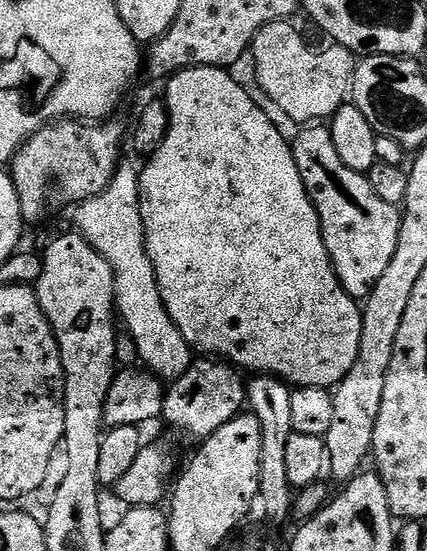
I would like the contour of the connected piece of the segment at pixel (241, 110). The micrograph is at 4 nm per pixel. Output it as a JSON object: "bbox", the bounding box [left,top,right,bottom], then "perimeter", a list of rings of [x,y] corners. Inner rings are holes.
{"bbox":[139,66,361,388],"perimeter":[[[196,66],[190,70],[180,70],[177,74],[172,75],[168,79],[169,87],[165,90],[163,101],[169,108],[169,127],[167,128],[167,136],[163,140],[163,144],[154,152],[148,155],[149,162],[144,167],[140,167],[139,173],[139,196],[141,197],[141,215],[143,216],[143,228],[145,229],[145,247],[147,248],[147,256],[151,260],[151,264],[155,268],[155,276],[159,284],[159,292],[163,296],[163,304],[167,308],[167,312],[171,316],[171,320],[175,320],[175,324],[179,328],[179,332],[183,332],[183,336],[188,340],[190,347],[194,351],[200,352],[205,356],[216,356],[218,359],[224,360],[234,367],[240,368],[242,371],[253,370],[257,376],[272,376],[281,379],[282,382],[290,387],[299,386],[324,386],[326,388],[336,387],[337,383],[347,376],[347,372],[351,372],[351,364],[355,364],[355,360],[359,356],[359,336],[361,335],[361,311],[358,299],[352,298],[346,290],[341,287],[341,281],[337,279],[335,268],[329,259],[327,248],[323,244],[323,232],[319,224],[319,216],[315,212],[315,208],[311,204],[311,200],[307,196],[307,188],[303,188],[303,176],[299,176],[299,168],[295,168],[295,156],[290,139],[281,135],[281,130],[257,107],[257,102],[232,78],[228,69],[220,66]]]}

